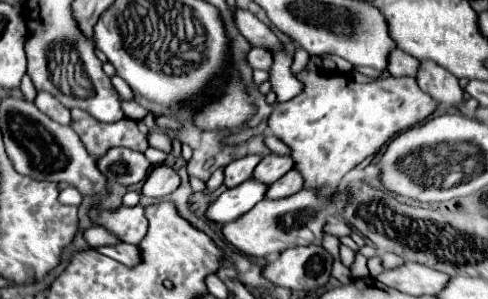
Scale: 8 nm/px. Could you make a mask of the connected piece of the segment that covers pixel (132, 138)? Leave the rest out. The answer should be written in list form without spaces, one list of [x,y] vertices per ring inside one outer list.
[[[72,109],[72,125],[84,147],[94,159],[100,159],[112,147],[128,147],[136,151],[146,151],[148,139],[140,133],[138,123],[132,119],[122,119],[122,123],[100,123],[92,115],[80,109]]]

